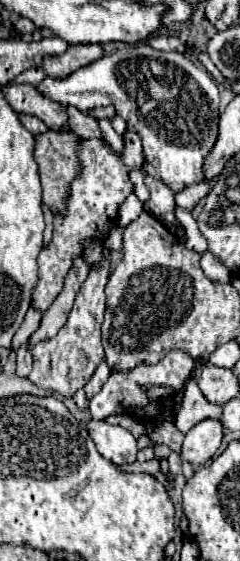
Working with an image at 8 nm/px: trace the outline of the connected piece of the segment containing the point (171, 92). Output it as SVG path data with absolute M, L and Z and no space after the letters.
M136 45L106 53L66 79L44 77L36 85L36 91L64 107L78 107L82 111L112 105L116 115L126 119L128 131L140 135L146 161L154 165L172 191L180 191L202 179L202 161L218 135L220 99L214 79L186 55Z

